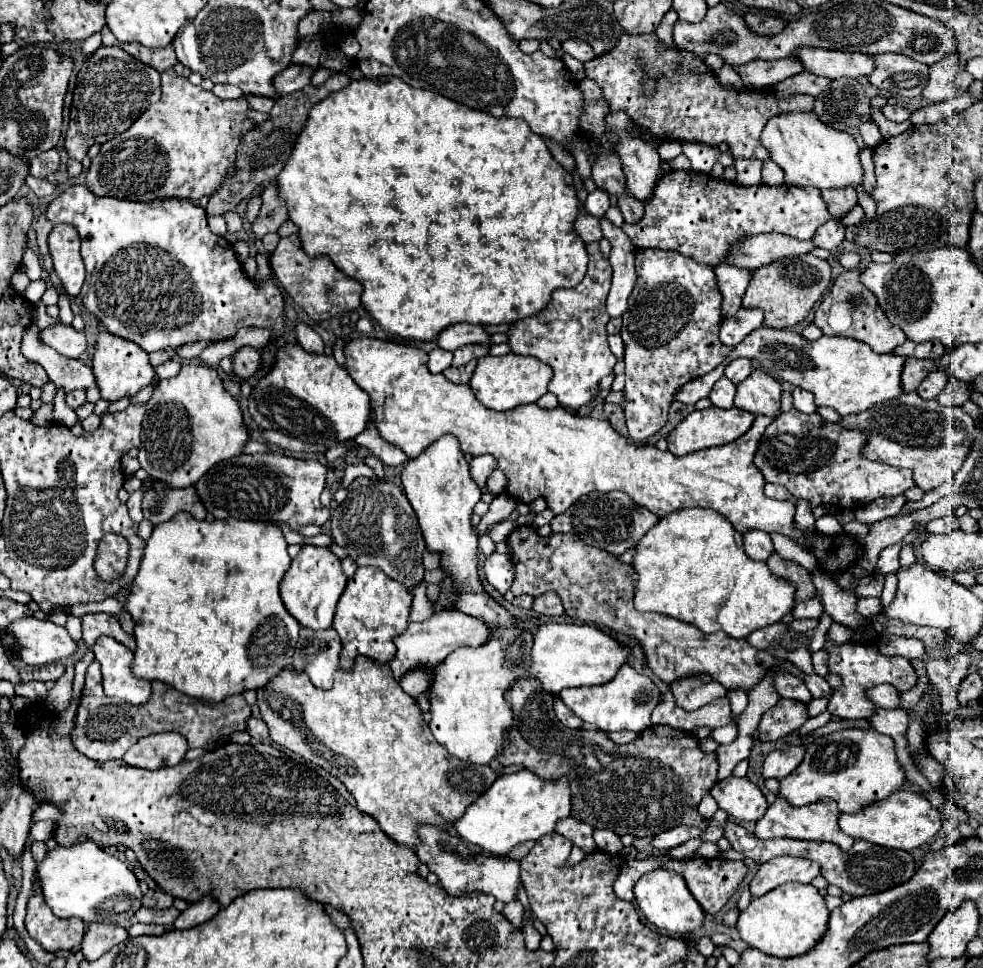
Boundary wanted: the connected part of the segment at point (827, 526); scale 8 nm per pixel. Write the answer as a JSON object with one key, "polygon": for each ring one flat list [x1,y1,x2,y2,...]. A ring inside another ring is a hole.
{"polygon":[[828,514,816,520,816,530,820,534,824,534,824,536,834,536,834,534,842,534,844,532,842,524,834,516,828,516]]}

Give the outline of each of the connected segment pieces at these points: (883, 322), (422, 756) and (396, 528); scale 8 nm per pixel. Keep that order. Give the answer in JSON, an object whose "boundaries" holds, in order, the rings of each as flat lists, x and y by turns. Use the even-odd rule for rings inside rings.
{"boundaries":[[[856,270,842,272,834,280,832,290,822,298,822,302,814,314,814,324,826,336,846,336,846,338,862,340,874,352,880,352,880,354,892,352,896,346,906,342,906,334,898,326,892,326,888,322,888,318,882,314,874,294,870,294,870,290,866,290,866,286,862,286,860,272,856,272]],[[356,656,350,670,340,668,330,690,316,688,306,672,286,666,264,688,258,688,256,696,260,718,268,724,270,738,336,776,354,796,358,810,374,816,380,828,390,838,396,838,398,844,418,846,418,824,432,822,440,828,452,824,496,780,496,772,490,766,468,764,448,754,432,738,432,732,424,730,426,722,418,702,400,688,390,666,374,662,368,656]],[[378,482,372,486,360,488,356,504,340,504,332,512,332,536,336,544,348,548,350,558,356,560,358,566,376,566,382,568,392,580,404,584,406,588,416,588,424,582,424,564,422,556,426,552,426,542,406,496,392,482]]]}

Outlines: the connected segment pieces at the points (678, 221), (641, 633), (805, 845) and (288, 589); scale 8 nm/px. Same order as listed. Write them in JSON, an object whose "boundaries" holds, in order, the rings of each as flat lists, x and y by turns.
{"boundaries":[[[670,170,656,182,652,196,644,204,642,220,636,224,624,222,622,230,638,248,676,250,700,264,716,268,728,264,726,256,730,248,742,242,742,238,778,232,808,240,828,218,826,202,814,188,786,184,740,186,694,170]],[[516,526,506,538,510,558,514,564,514,596,530,594,540,596,544,592,556,592,572,620,594,624,604,630,612,630,630,638,636,638,642,646,648,666,664,680,674,682,690,674,710,674,726,690,742,688,752,690,770,666,780,666,782,660,764,650,754,650,746,638,730,638,728,634,704,634,694,624,662,616,658,612,640,612,634,608,636,570,632,564,622,564,618,556,604,552,596,546,588,546,574,534,550,534,540,536,534,526]],[[730,820,726,822,726,838,730,840,734,850,742,852,746,858,752,858,756,862,768,862,770,858,776,858,776,856,798,856,798,858,820,862,820,874,828,880,828,884,842,888,842,892,850,896,866,896,866,894,876,894,876,892,894,888,910,880,916,872,914,860,908,852,882,848,860,838,854,840,854,846,848,852,842,852,836,844,830,844,830,842,806,842,806,840,790,840,790,838,762,840,752,832,748,832,744,826]],[[306,544,302,546,300,554,292,560,290,568,292,570,288,570,280,586,280,594,286,610,300,622,300,626,306,626,312,630,330,628,336,612,336,604,348,584,348,578,344,576,336,554,330,548]]]}

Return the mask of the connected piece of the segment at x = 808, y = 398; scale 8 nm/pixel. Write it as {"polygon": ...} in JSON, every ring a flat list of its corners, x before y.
{"polygon":[[794,388,792,390,794,396,794,408,800,408,802,412,816,412,816,404,814,404,814,394,802,388]]}

